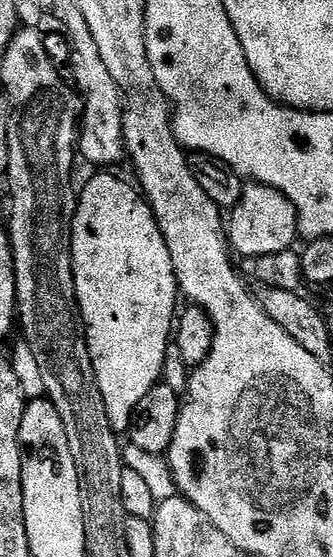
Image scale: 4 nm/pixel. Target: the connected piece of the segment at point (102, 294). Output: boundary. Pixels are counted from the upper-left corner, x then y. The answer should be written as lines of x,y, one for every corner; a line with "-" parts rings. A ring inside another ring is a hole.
94,176
83,188
81,185
78,208
74,211
72,238
70,239
74,289
78,299
78,309
82,312
82,326
86,330
86,345
90,351
94,377
98,380
100,394
104,398
104,410
108,410
108,422
115,432
119,434
129,433
130,419
134,417
136,406
140,406
140,398
144,398
144,394
148,394
148,390
152,390
154,385
163,379
162,367
165,364
165,352
172,343
172,333
176,328
176,313
179,311
178,300
180,301
178,279
172,270
172,254
168,254
168,246
164,242
164,234
160,234
160,226
152,214
150,205
146,203
145,196
133,183
130,184
125,184
124,181
117,180
114,176

